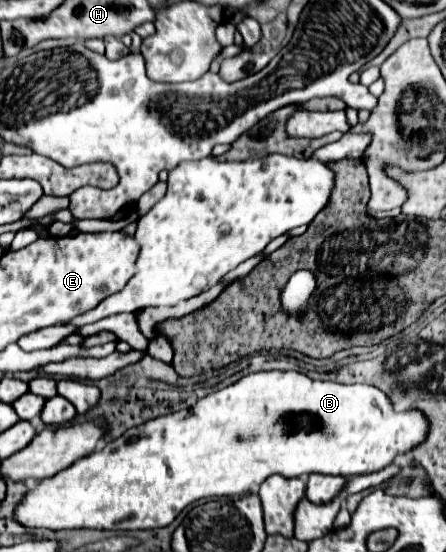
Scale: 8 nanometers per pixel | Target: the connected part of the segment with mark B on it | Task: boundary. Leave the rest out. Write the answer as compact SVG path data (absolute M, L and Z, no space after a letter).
M298 371L250 373L234 385L206 395L194 407L156 417L128 429L118 439L94 451L58 475L44 479L26 493L16 507L16 521L26 527L46 529L156 529L170 525L176 515L202 497L244 495L252 487L278 473L298 477L302 473L326 475L368 475L386 469L394 457L410 453L424 441L430 423L418 409L396 411L392 399L374 385L344 385L316 381Z

